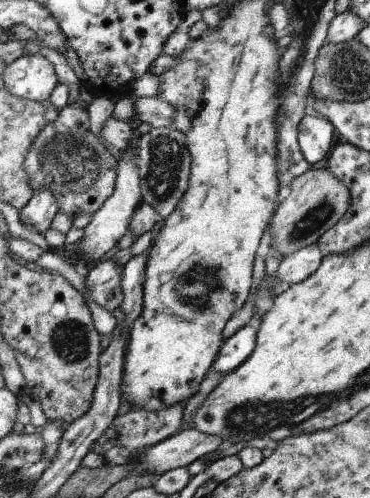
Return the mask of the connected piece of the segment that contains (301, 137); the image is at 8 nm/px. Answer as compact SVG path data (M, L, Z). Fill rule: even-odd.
M305 115L299 122L298 144L309 165L315 165L315 163L319 163L319 161L325 161L325 158L329 155L331 145L336 144L337 139L336 129L328 119Z

